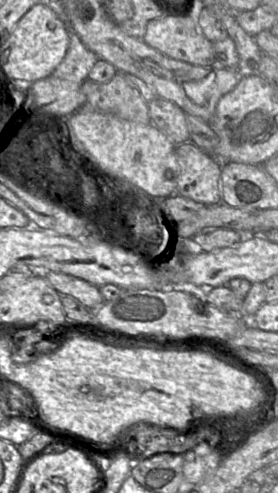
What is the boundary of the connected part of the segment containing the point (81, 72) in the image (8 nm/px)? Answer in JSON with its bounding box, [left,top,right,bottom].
[52,28,98,83]

